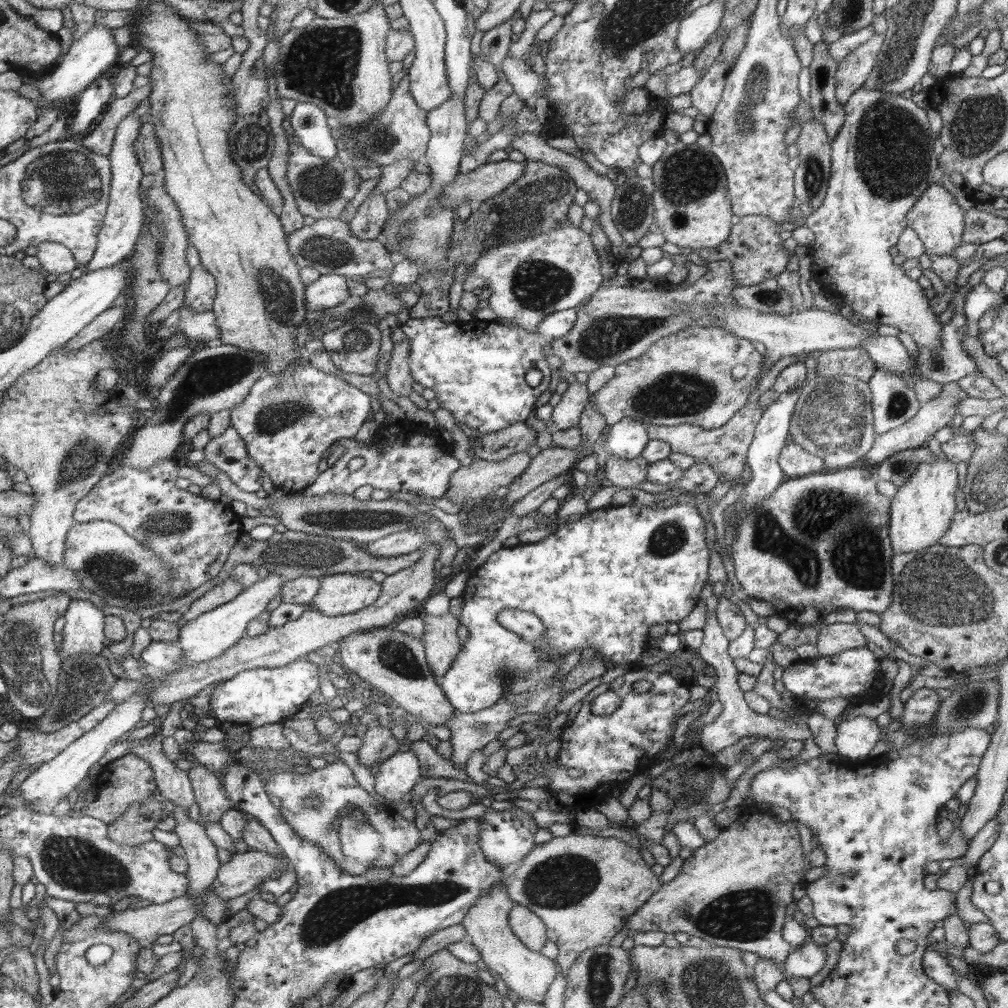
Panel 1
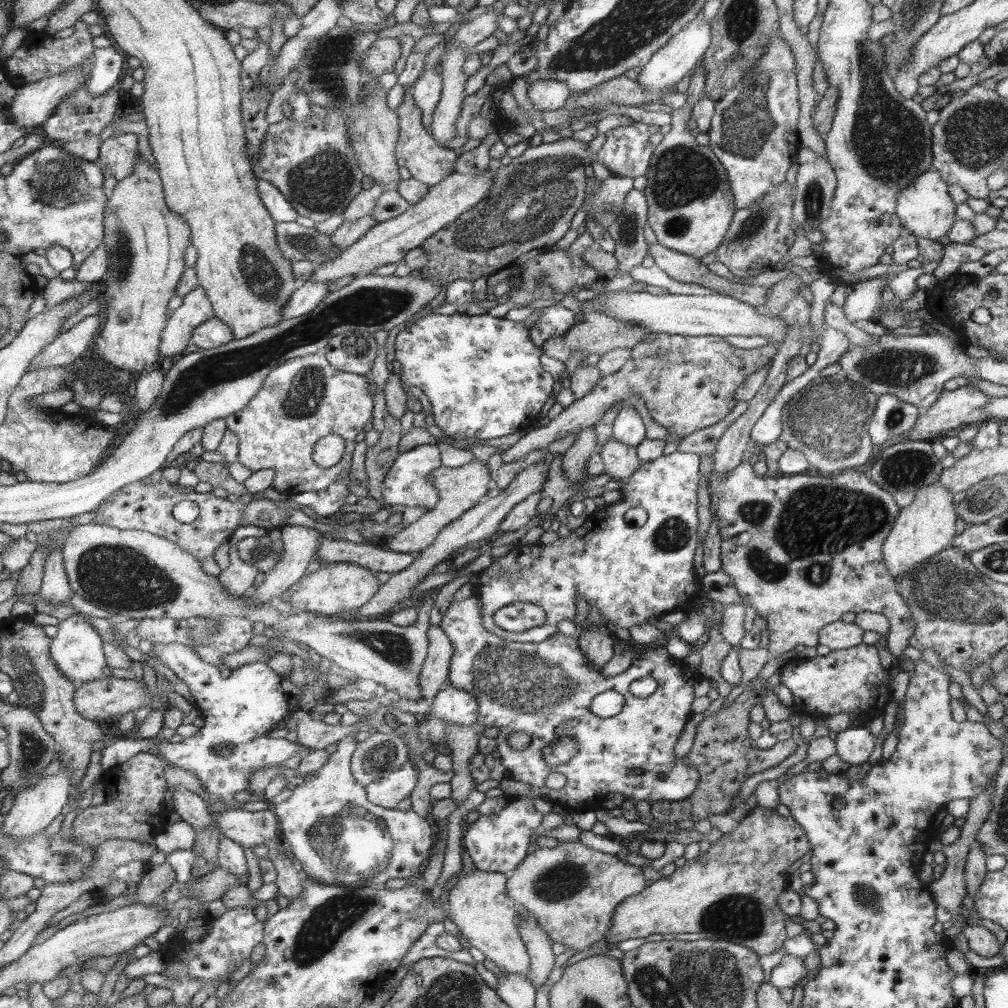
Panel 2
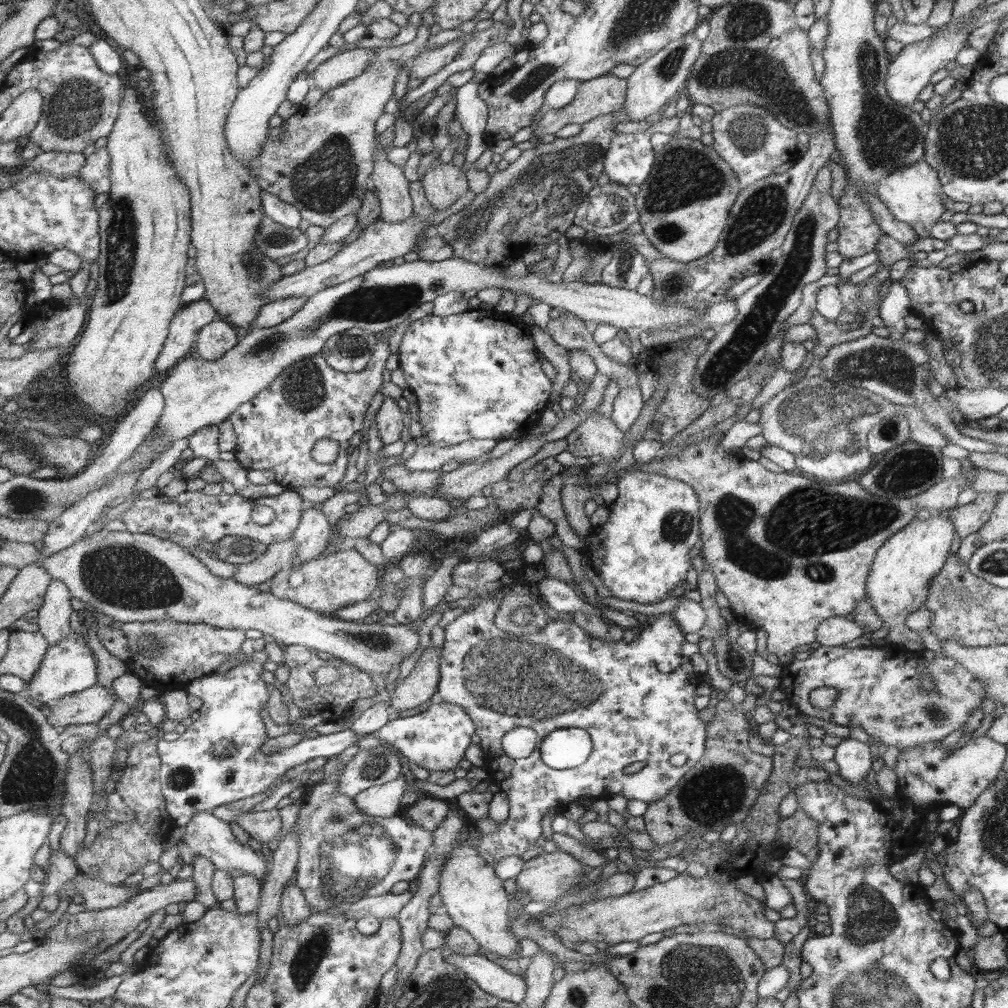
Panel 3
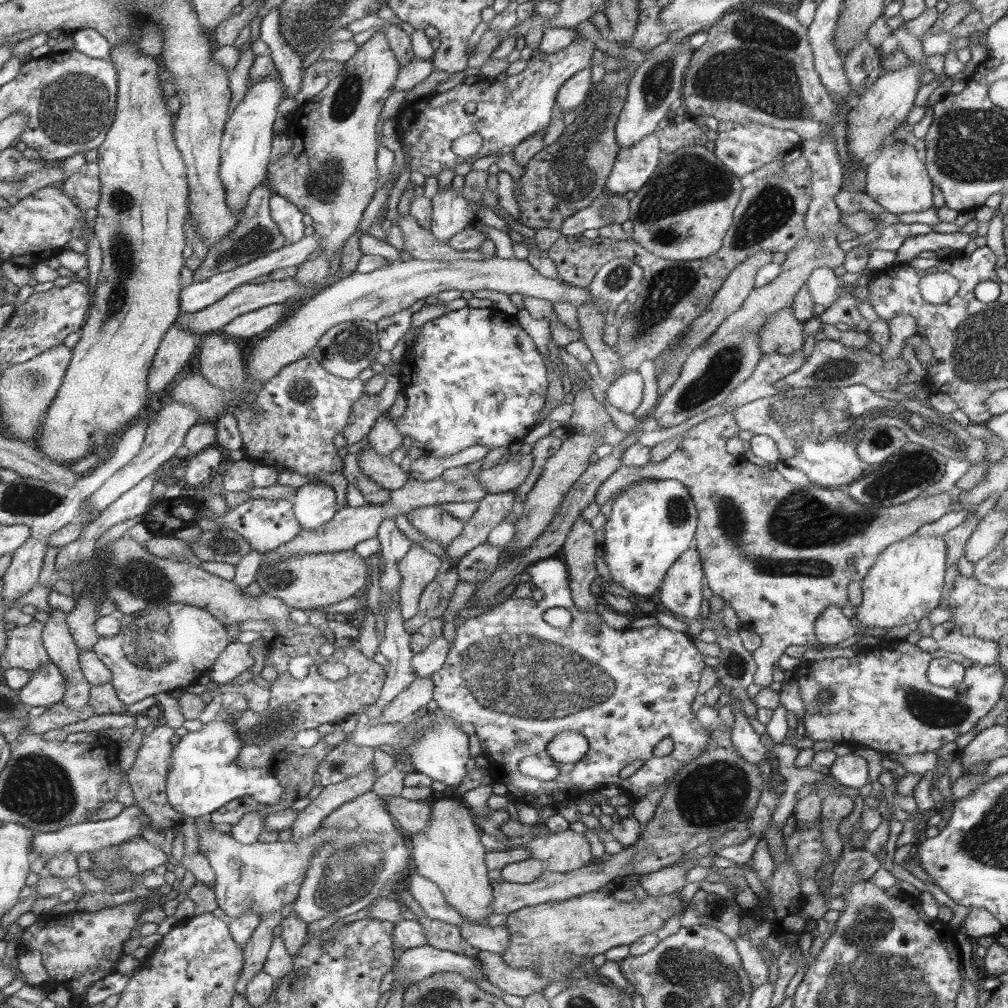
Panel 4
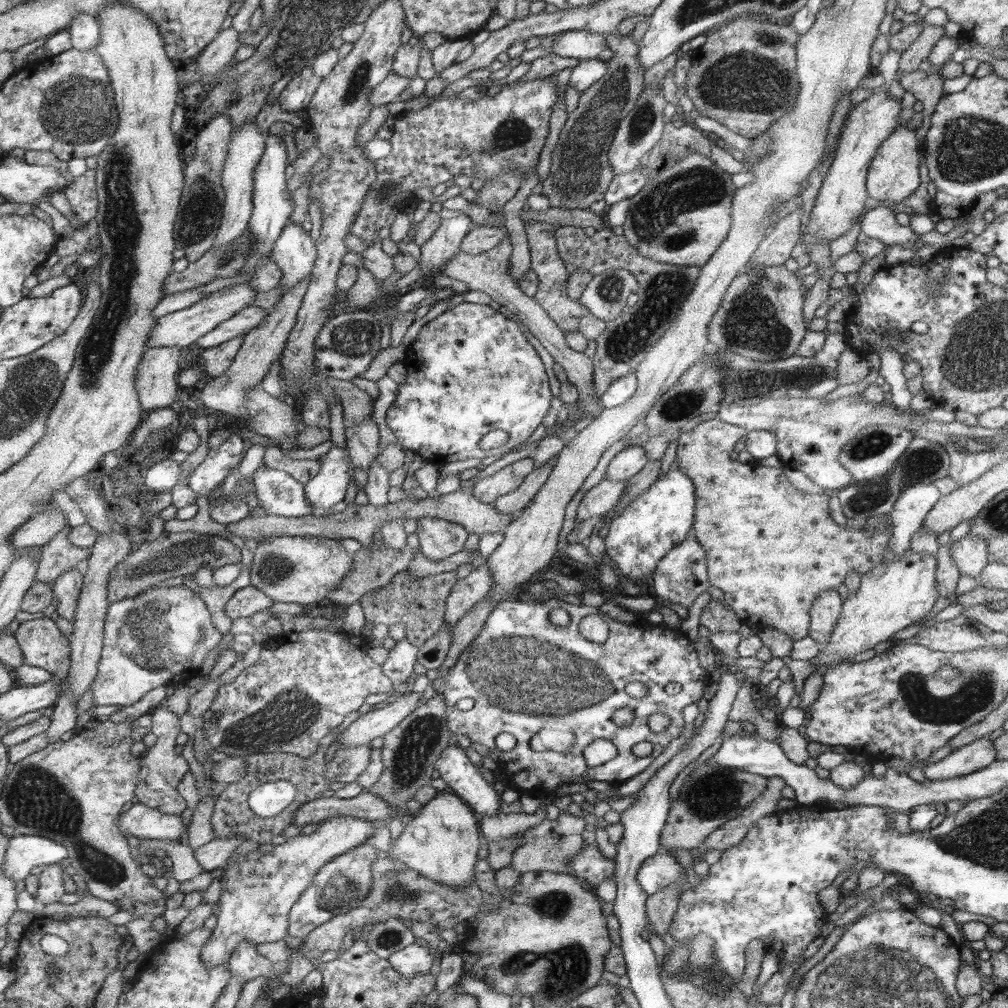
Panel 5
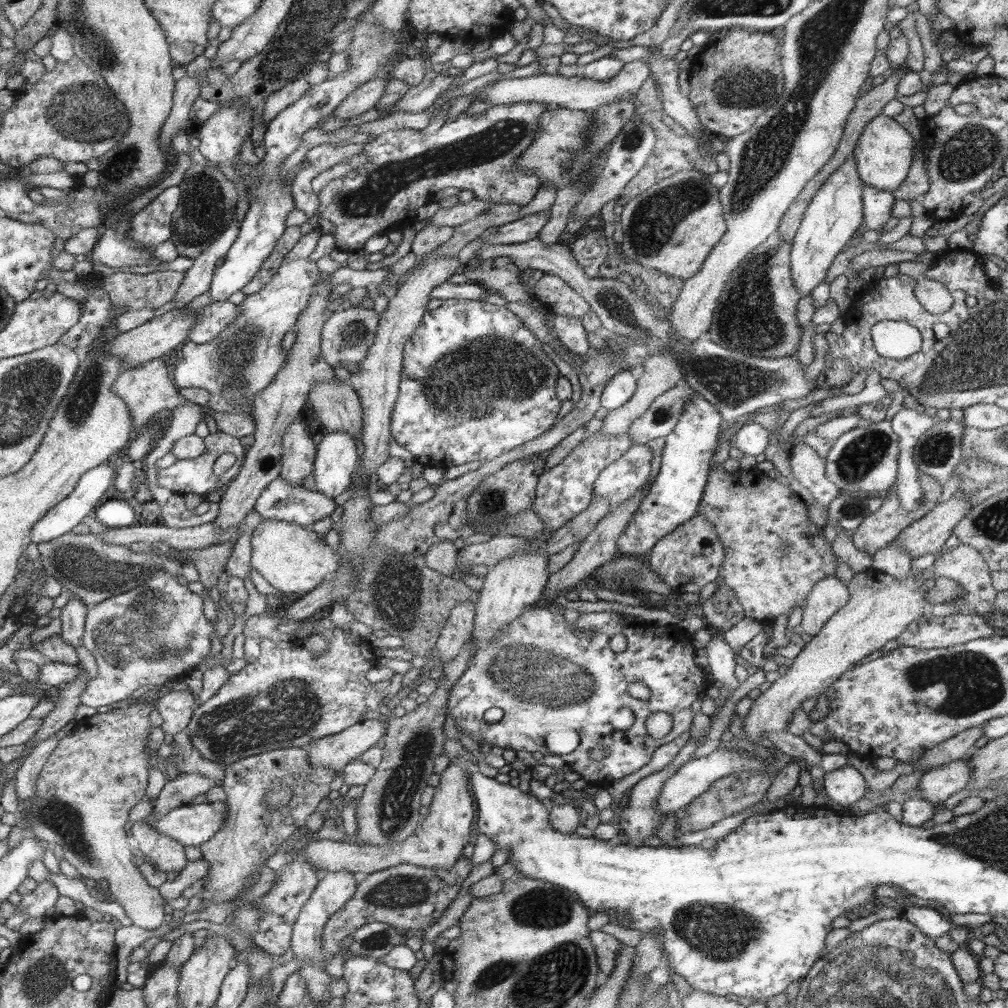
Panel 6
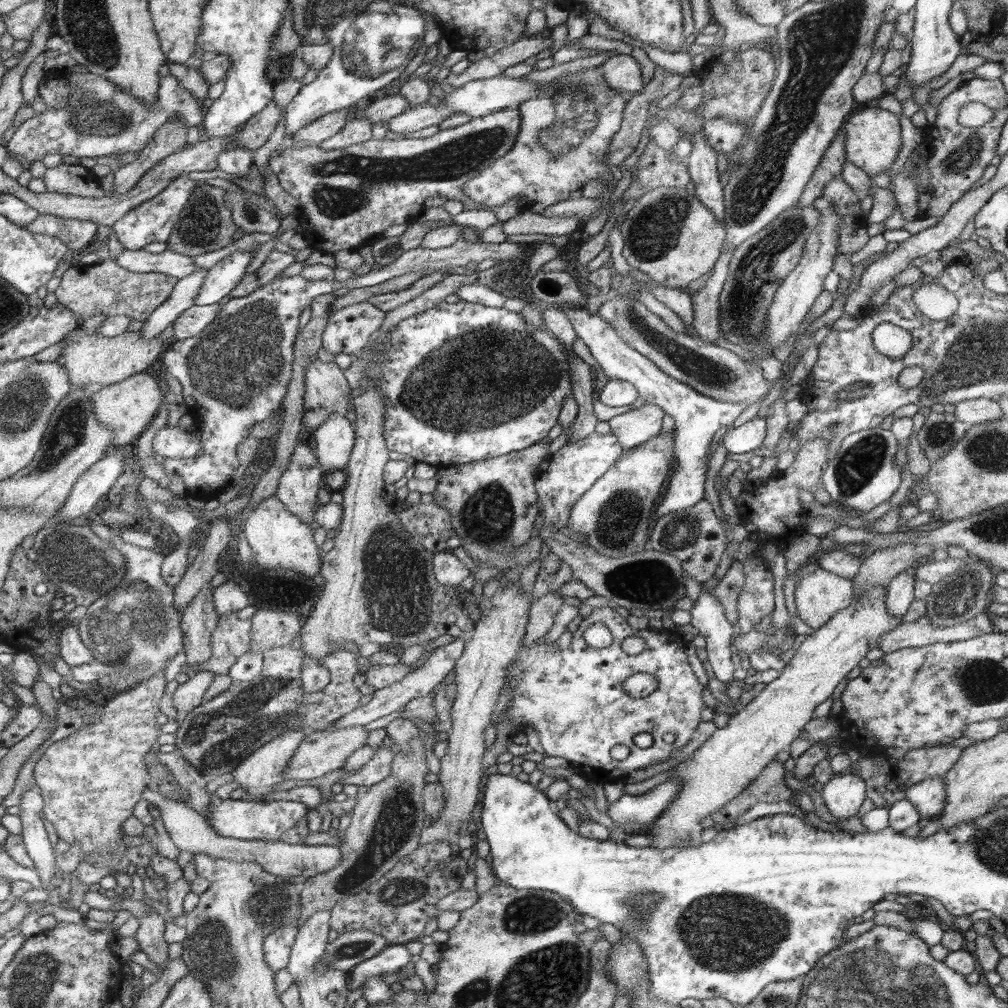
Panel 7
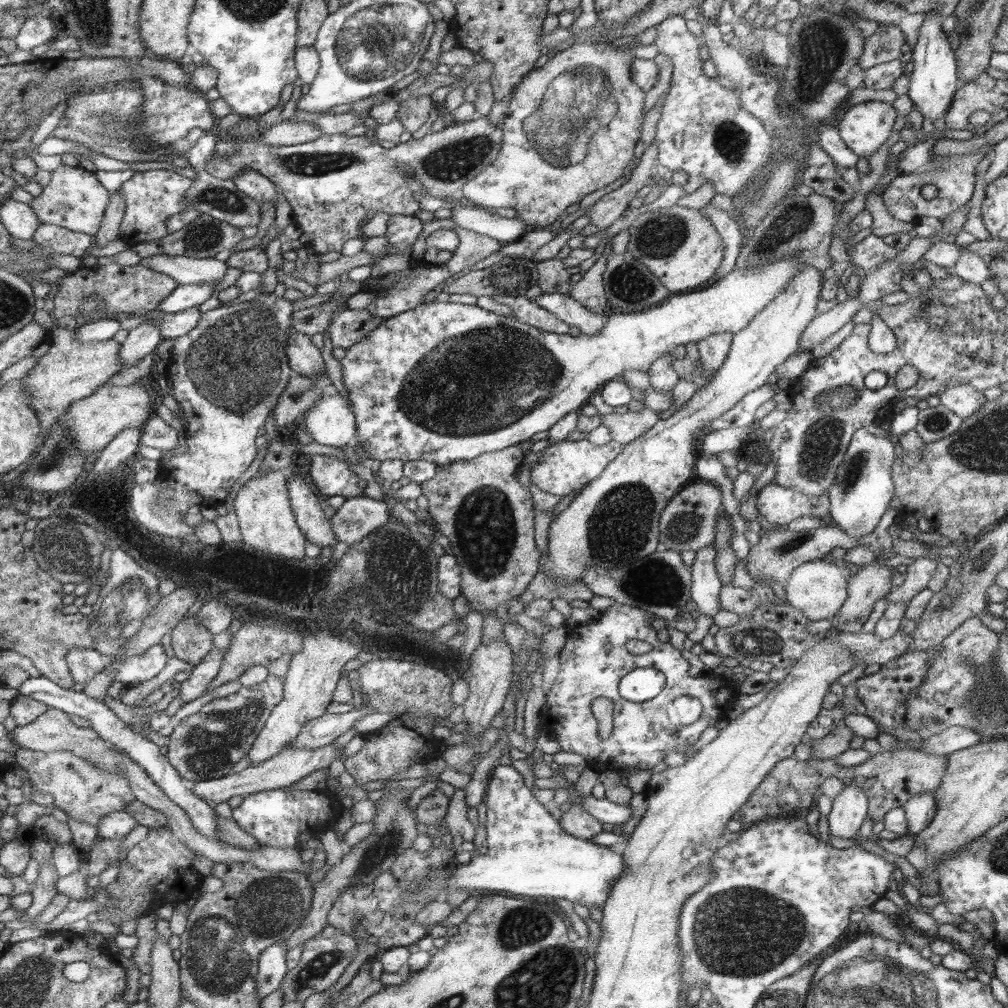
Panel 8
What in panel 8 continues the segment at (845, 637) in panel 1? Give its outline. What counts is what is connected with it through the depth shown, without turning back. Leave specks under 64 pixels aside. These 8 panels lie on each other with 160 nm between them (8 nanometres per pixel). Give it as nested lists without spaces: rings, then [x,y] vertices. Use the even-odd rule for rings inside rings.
[[[816,559],[801,564],[791,572],[788,586],[784,588],[786,600],[799,608],[810,620],[830,620],[848,598],[847,576],[833,560]]]

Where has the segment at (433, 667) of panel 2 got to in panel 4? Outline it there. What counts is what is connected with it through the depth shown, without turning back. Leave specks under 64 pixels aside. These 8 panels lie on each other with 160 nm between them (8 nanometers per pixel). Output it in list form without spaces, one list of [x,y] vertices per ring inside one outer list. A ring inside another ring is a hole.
[[[416,676],[414,682],[393,698],[381,714],[382,722],[403,722],[414,717],[435,696],[435,681]]]

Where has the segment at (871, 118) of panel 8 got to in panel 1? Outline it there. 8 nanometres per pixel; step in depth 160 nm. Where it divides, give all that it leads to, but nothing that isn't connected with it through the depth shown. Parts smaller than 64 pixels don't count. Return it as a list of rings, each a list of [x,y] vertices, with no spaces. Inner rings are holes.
[[[936,182],[930,184],[928,188],[918,198],[915,205],[907,214],[907,226],[917,232],[920,240],[925,246],[925,253],[937,255],[952,255],[954,248],[959,246],[963,240],[965,210],[958,205],[950,191]]]

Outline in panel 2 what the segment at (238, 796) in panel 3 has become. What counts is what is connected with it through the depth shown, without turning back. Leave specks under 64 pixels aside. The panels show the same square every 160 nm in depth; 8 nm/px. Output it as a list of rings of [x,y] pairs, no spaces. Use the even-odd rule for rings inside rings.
[[[179,642],[157,644],[152,647],[152,652],[155,664],[160,660],[188,685],[199,711],[199,730],[194,736],[176,743],[156,738],[131,739],[115,735],[112,744],[101,750],[104,770],[126,762],[146,748],[155,747],[168,764],[196,774],[212,798],[226,800],[248,790],[250,777],[258,768],[279,766],[296,754],[301,753],[303,758],[313,751],[313,748],[285,738],[268,737],[268,732],[276,728],[280,720],[290,712],[296,712],[298,700],[302,696],[301,678],[276,673],[266,662],[251,662],[232,669],[229,677],[222,678],[221,667],[204,662],[190,646]]]

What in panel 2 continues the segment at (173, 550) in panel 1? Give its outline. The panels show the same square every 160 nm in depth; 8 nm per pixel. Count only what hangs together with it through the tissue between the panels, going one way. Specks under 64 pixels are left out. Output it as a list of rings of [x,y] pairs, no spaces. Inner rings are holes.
[[[163,476],[158,483],[147,485],[138,481],[123,486],[118,492],[111,494],[106,501],[101,504],[103,509],[100,509],[96,522],[102,526],[118,527],[120,530],[148,531],[150,534],[159,535],[160,538],[175,542],[190,554],[195,555],[203,569],[215,577],[220,574],[220,568],[214,562],[212,554],[242,524],[244,514],[260,514],[260,512],[269,514],[270,517],[266,521],[259,522],[259,527],[265,528],[269,532],[275,528],[281,530],[284,527],[283,522],[292,512],[292,509],[287,505],[285,507],[275,505],[272,499],[252,499],[249,504],[242,504],[240,501],[231,502],[224,497],[216,497],[212,492],[186,493],[176,490],[175,486]],[[182,500],[193,500],[198,505],[199,515],[196,522],[182,524],[174,518],[173,508]],[[105,503],[106,505],[104,505]]]

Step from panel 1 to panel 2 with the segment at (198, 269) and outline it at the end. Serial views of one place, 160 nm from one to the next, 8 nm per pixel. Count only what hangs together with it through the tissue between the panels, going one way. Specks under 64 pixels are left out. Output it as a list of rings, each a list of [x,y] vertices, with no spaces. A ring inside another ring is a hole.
[[[198,285],[191,293],[184,296],[184,302],[172,314],[168,327],[163,331],[160,342],[160,355],[174,356],[188,346],[190,336],[198,326],[215,318],[215,310],[207,291]]]

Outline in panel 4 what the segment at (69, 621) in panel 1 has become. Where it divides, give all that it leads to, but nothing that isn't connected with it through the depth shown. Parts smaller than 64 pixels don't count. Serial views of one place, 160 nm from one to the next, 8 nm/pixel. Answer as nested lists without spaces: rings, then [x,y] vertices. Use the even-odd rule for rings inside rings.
[[[47,662],[42,668],[34,671],[28,684],[17,690],[26,706],[44,706],[46,708],[63,700],[67,692],[67,677],[60,666]]]

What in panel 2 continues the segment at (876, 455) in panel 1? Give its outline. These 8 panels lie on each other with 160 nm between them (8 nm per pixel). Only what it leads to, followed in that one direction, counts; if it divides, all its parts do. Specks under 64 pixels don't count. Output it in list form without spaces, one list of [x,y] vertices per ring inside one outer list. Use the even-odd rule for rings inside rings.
[[[962,386],[957,390],[942,390],[940,397],[937,401],[926,411],[922,412],[914,428],[908,432],[908,435],[904,435],[904,441],[910,442],[912,440],[920,441],[934,441],[941,439],[945,435],[955,433],[956,431],[966,427],[969,424],[980,424],[985,422],[989,418],[983,411],[983,406],[991,400],[990,396],[986,396],[984,392],[973,386]]]

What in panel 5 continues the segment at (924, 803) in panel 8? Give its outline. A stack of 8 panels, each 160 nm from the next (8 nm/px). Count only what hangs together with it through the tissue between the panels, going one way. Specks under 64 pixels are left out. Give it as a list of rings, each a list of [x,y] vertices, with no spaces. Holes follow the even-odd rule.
[[[984,736],[966,746],[953,749],[944,759],[926,766],[923,772],[926,779],[944,781],[986,768],[994,761],[996,751],[993,742]]]

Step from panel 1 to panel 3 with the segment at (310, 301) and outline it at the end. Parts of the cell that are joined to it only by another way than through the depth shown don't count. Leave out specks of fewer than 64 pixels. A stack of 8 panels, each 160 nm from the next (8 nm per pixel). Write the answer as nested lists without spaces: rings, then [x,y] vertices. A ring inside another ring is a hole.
[[[288,298],[276,300],[275,302],[268,302],[262,310],[260,316],[256,318],[256,322],[250,329],[264,329],[278,326],[282,322],[288,321],[288,318],[299,313],[304,306],[307,305],[308,299],[306,298]]]

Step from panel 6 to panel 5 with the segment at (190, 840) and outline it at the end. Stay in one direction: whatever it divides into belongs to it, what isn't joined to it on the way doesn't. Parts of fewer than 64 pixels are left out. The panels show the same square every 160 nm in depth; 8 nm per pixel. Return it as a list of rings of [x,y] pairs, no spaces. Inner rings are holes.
[[[136,804],[120,815],[119,830],[140,839],[180,842],[188,833],[189,824],[181,816],[164,814],[163,811]]]

